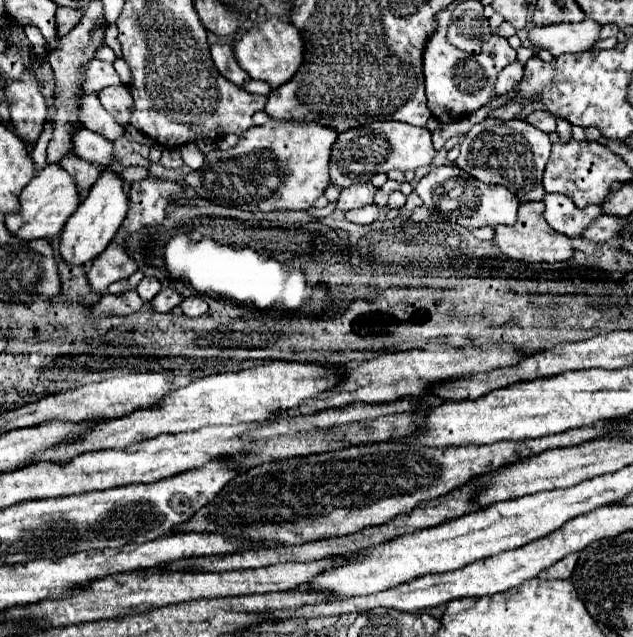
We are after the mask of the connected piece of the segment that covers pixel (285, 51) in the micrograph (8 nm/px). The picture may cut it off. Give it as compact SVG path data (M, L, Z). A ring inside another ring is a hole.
M268 17L266 21L256 23L254 27L250 27L250 31L246 31L240 39L236 39L232 47L234 47L234 57L238 65L252 79L270 83L272 89L276 89L276 85L282 85L282 81L288 81L290 75L294 75L302 63L300 33L290 21L284 21L280 17Z

